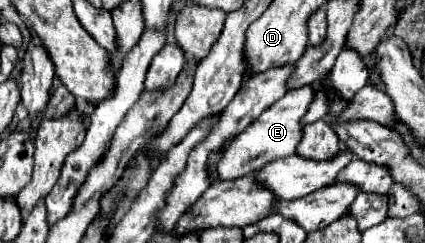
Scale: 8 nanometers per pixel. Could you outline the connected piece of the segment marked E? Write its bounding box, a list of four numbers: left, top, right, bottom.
[217,87,313,181]

